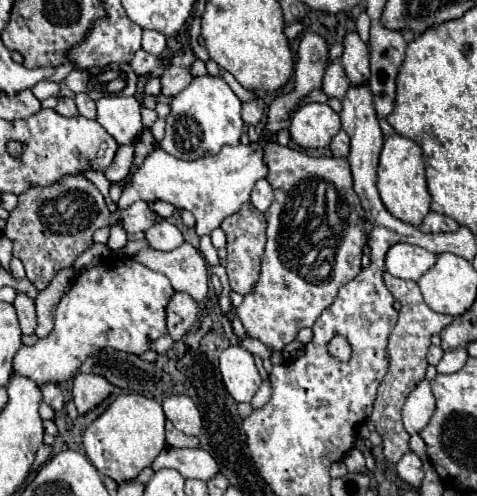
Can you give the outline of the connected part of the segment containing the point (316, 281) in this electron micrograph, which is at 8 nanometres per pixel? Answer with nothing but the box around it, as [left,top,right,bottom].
[236,140,366,350]

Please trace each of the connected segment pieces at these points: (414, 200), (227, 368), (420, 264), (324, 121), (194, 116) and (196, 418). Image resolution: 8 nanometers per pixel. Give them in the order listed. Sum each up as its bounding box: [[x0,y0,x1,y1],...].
[[378,134,432,226],[220,346,262,402],[386,244,438,282],[290,104,340,148],[160,76,244,160],[162,394,202,436]]

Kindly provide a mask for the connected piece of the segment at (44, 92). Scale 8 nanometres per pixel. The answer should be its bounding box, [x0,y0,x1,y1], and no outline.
[32,82,58,100]

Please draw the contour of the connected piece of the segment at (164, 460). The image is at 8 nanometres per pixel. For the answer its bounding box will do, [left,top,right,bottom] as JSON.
[152,446,218,480]

